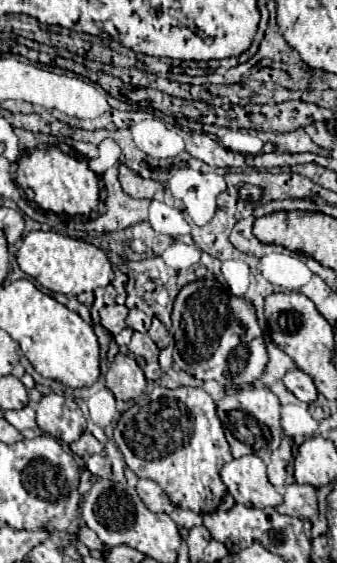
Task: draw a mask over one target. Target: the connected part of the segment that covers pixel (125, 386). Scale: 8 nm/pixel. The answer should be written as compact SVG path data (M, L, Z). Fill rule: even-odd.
M117 354L107 370L107 388L117 400L133 400L145 392L147 380L143 370L137 366L135 358L127 354Z

